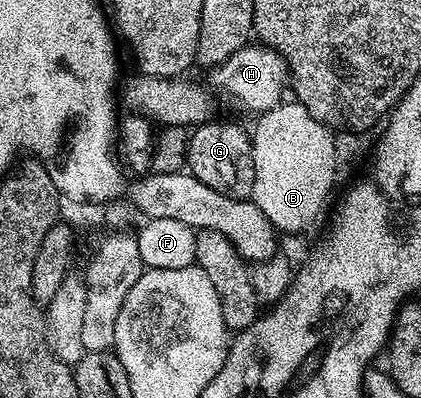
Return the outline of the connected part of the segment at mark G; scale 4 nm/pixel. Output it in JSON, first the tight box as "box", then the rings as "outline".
{"box":[187,119,255,201],"outline":[[[220,119],[196,126],[189,134],[187,169],[196,181],[207,183],[207,187],[219,191],[219,195],[227,195],[240,201],[252,198],[255,187],[255,155],[250,130],[233,121]]]}

